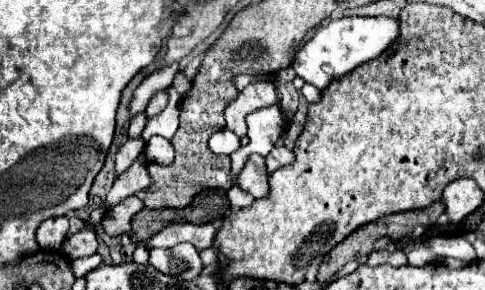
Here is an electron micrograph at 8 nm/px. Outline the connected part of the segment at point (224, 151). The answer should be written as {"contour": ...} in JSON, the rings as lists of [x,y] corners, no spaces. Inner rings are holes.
{"contour":[[[228,129],[214,133],[210,137],[210,151],[214,155],[232,155],[234,151],[238,151],[238,147],[240,147],[240,139]]]}

